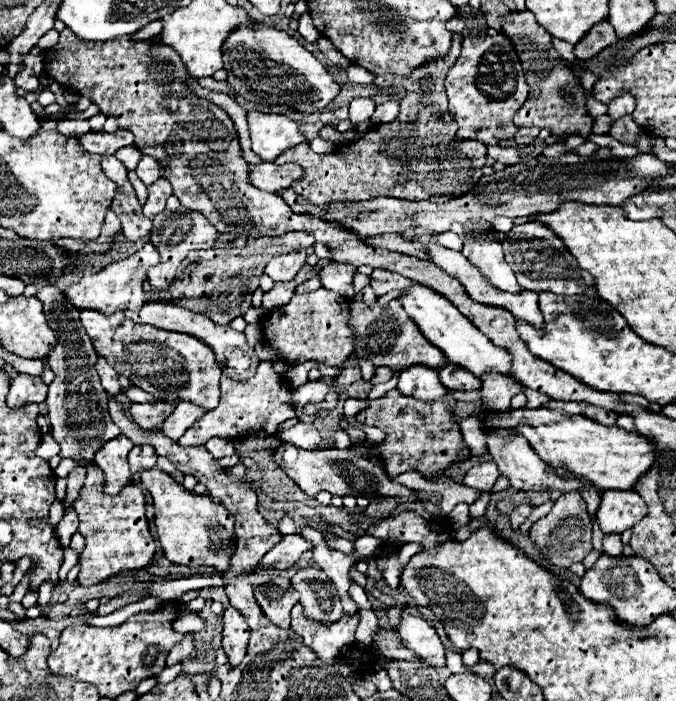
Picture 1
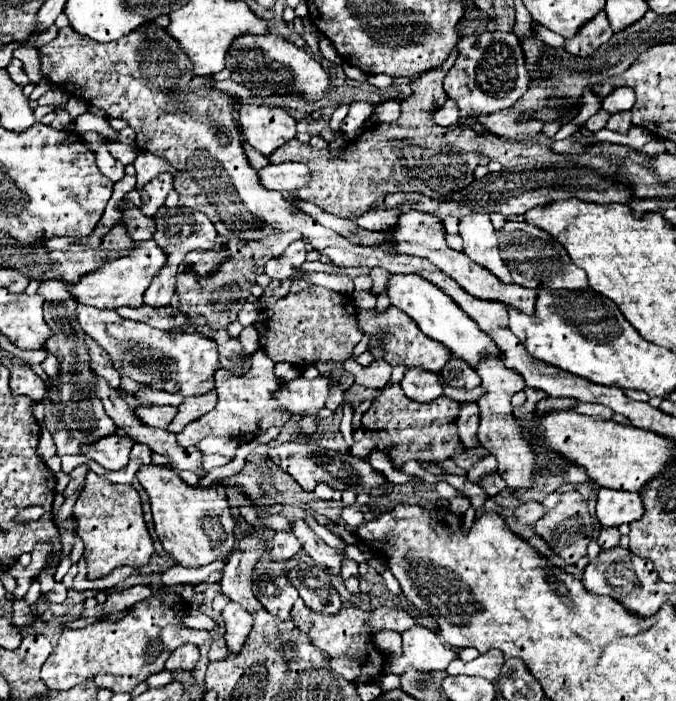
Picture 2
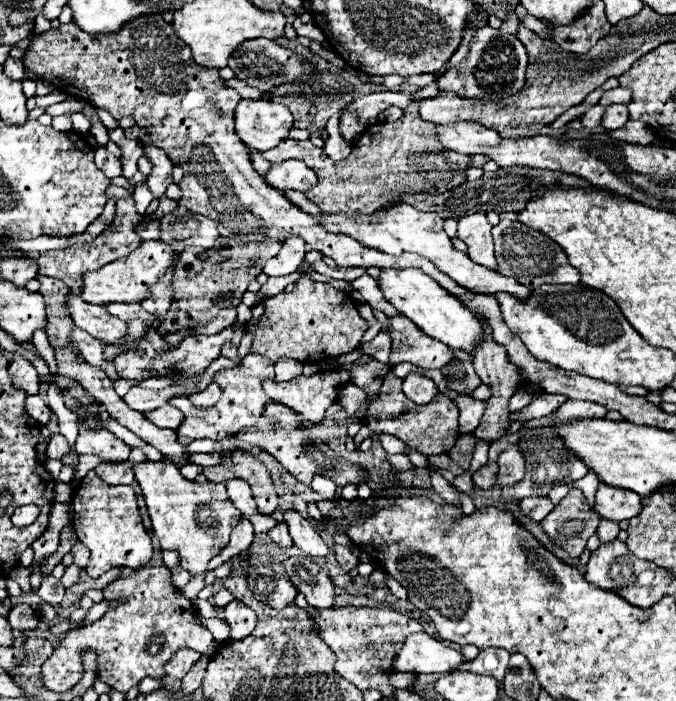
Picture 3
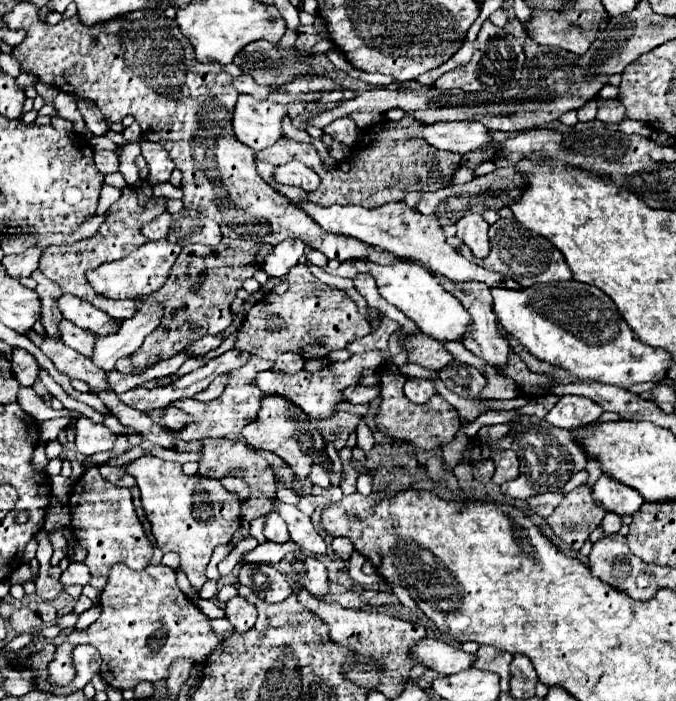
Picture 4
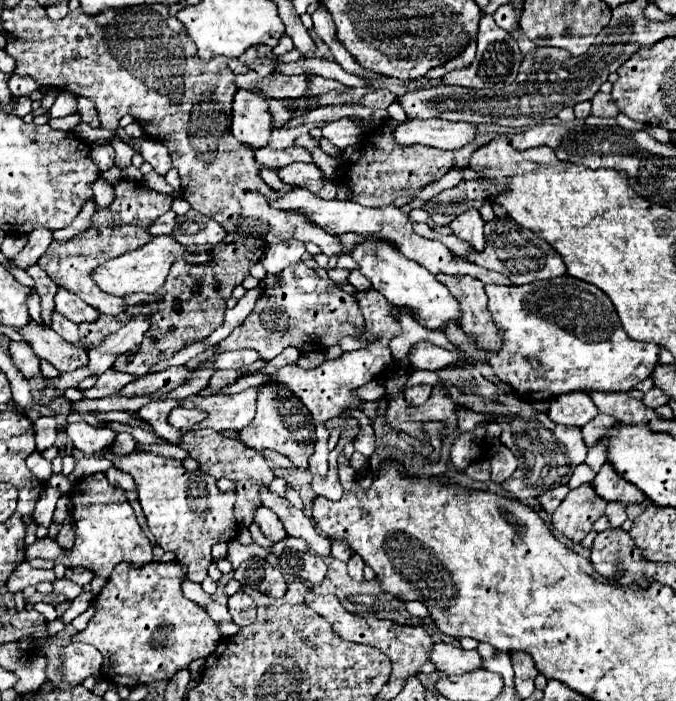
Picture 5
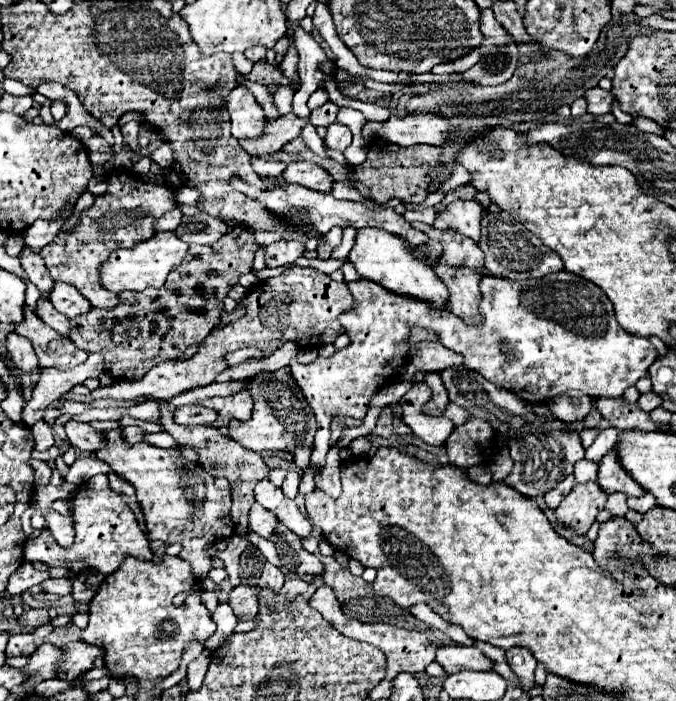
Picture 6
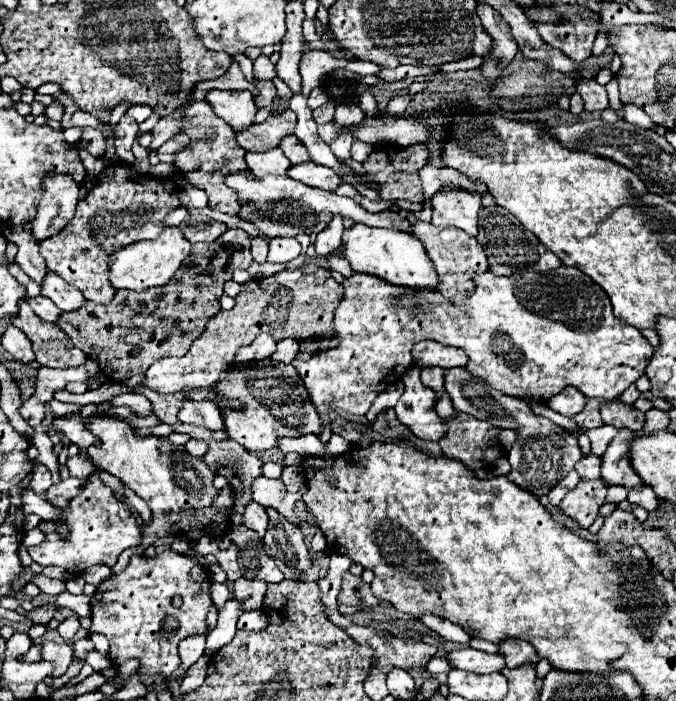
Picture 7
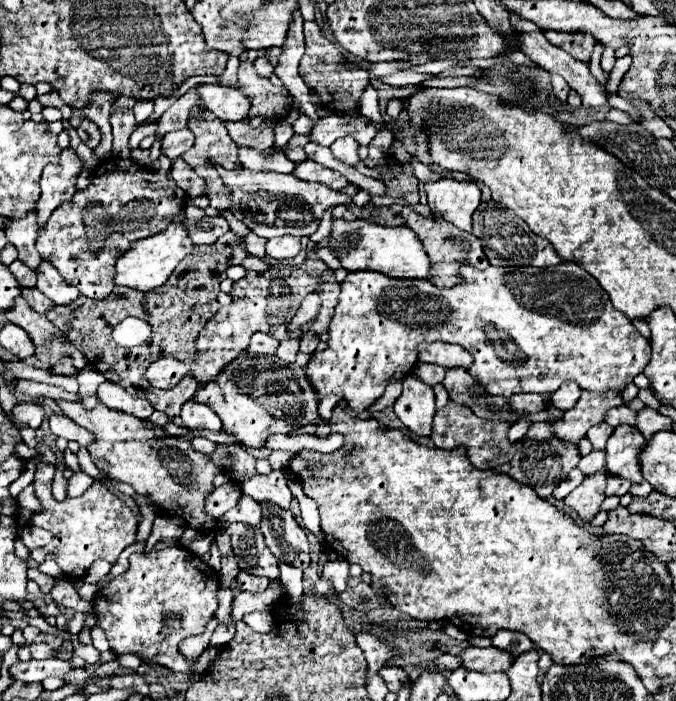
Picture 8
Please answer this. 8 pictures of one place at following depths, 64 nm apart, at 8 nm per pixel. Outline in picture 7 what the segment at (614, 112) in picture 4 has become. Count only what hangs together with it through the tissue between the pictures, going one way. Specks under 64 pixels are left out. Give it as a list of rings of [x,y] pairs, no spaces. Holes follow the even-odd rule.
[[[578,80],[578,94],[584,98],[584,106],[588,112],[600,112],[608,108],[608,94],[606,88],[600,86],[596,80]]]

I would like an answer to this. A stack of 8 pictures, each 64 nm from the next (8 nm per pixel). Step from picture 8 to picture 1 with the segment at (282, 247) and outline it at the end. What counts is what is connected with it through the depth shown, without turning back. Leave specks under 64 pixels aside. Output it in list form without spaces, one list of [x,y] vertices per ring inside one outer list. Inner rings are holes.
[[[300,248],[300,250],[294,250],[290,254],[282,254],[282,256],[272,258],[264,272],[274,282],[290,282],[296,278],[296,274],[304,266],[304,262],[306,262],[306,250]]]

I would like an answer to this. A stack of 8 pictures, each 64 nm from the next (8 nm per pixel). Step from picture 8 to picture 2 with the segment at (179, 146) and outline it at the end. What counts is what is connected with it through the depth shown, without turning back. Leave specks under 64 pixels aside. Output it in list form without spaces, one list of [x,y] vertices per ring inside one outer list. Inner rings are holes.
[[[164,172],[144,186],[144,202],[140,210],[152,218],[158,212],[158,208],[164,206],[164,200],[170,190],[172,190],[172,174]]]

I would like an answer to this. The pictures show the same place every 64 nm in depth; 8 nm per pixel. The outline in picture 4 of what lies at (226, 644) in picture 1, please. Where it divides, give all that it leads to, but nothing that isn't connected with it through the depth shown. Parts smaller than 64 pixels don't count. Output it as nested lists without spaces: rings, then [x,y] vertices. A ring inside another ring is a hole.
[[[240,596],[228,600],[224,610],[226,610],[226,618],[234,626],[234,632],[248,632],[248,628],[252,628],[256,622],[256,608]]]

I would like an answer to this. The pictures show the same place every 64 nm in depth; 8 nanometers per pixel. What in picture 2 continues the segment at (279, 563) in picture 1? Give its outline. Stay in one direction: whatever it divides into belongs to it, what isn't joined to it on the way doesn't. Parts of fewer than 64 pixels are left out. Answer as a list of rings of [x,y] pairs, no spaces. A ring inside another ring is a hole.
[[[276,532],[268,558],[276,560],[276,562],[286,562],[292,556],[296,556],[300,550],[302,550],[302,544],[300,544],[300,540],[296,540],[296,536],[292,532]]]

